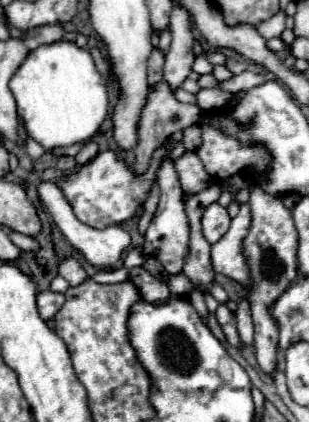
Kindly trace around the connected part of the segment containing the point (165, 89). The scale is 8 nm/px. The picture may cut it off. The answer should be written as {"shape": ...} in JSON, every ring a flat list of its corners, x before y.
{"shape":[[162,79,156,85,150,85,148,95,146,95,146,105,142,109,142,117,140,117,140,127,138,127,138,145,136,145,136,167,134,171,144,171,144,167,148,167,148,161,154,153,156,147,164,145,164,139,176,131,182,131,188,125,194,125,200,121,200,107,198,105,190,105,190,103,180,103,170,85]]}

